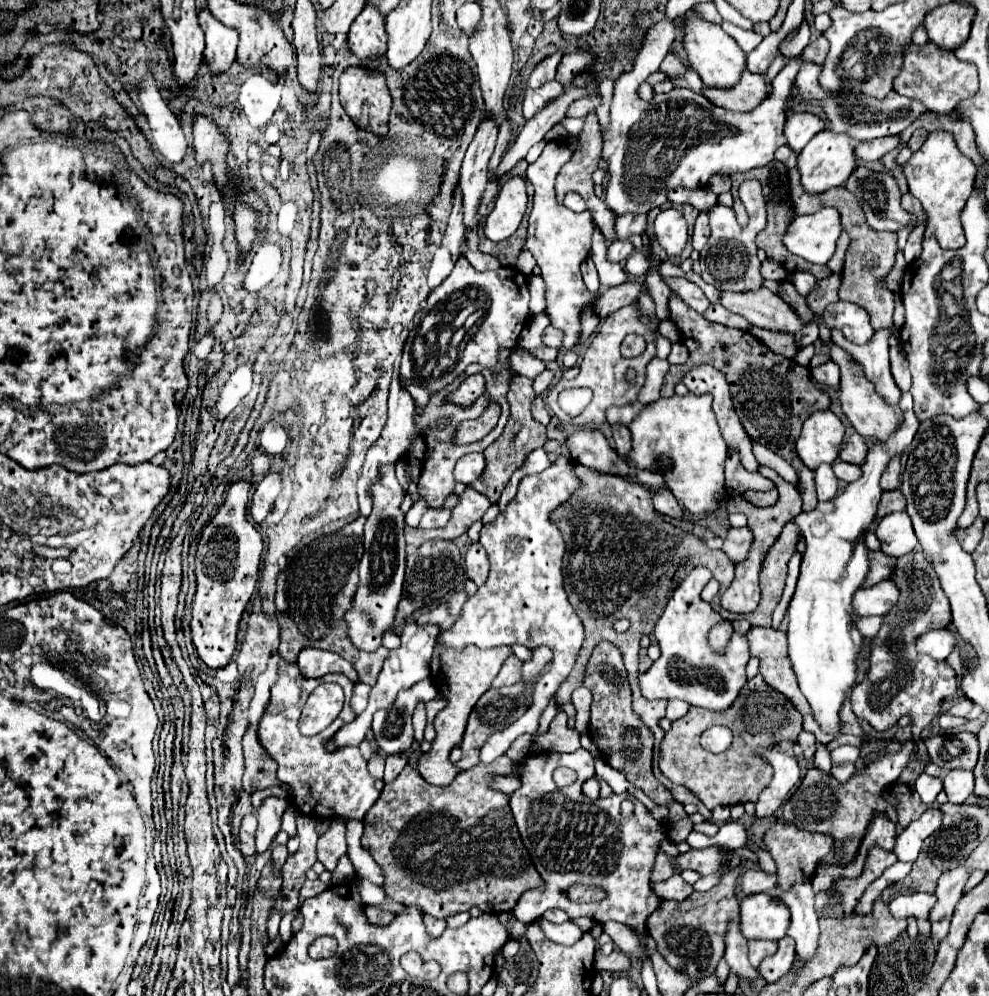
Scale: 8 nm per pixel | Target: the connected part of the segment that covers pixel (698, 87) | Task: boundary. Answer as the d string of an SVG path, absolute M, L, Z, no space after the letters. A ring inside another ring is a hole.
M686 71L680 81L672 81L672 83L674 83L674 87L676 85L682 85L682 87L688 87L688 89L692 89L696 93L702 93L704 91L704 83L702 83L702 79L694 71Z

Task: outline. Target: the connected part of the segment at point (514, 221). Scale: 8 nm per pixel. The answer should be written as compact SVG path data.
M510 177L498 197L492 213L486 219L484 233L490 241L502 241L508 239L520 225L522 215L526 211L526 179L524 177Z

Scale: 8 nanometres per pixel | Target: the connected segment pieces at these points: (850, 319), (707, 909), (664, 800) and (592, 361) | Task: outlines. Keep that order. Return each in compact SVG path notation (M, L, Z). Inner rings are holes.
M832 303L824 309L822 317L828 327L838 327L844 337L854 345L868 345L874 337L868 313L854 303Z
M718 845L722 851L722 865L718 869L720 881L710 891L694 891L684 901L660 901L660 905L654 909L654 913L648 917L646 927L650 935L654 937L658 951L666 957L666 961L680 969L690 973L692 977L706 977L714 973L720 957L724 955L724 931L728 921L740 915L740 903L736 899L736 887L738 879L744 871L742 865L732 867L732 851Z
M602 641L596 645L584 675L584 685L592 691L592 707L590 707L590 727L588 735L598 745L600 757L614 767L616 771L624 773L626 779L636 787L642 789L650 799L654 799L658 805L668 805L670 809L670 821L680 821L686 817L686 811L680 803L676 803L670 795L670 791L656 781L652 775L652 747L654 747L654 735L644 725L640 715L632 709L632 691L626 677L626 669L622 663L622 653L612 645L610 641Z
M622 307L622 309L618 309L616 313L608 315L608 317L600 323L598 333L594 335L590 347L586 349L586 353L584 353L584 357L582 357L582 361L580 361L580 375L578 375L576 379L570 379L570 381L562 377L562 379L548 391L546 401L548 401L550 409L554 411L554 415L556 415L560 421L570 423L570 425L576 425L576 427L600 429L600 427L606 423L606 409L608 409L608 407L628 405L628 403L634 403L634 401L638 399L638 393L640 393L640 389L644 387L644 381L646 381L646 365L650 363L650 359L654 357L654 353L656 353L656 349L654 349L654 333L648 331L648 329L636 319L636 313L634 313L630 307ZM630 333L642 335L642 337L646 339L646 349L644 349L642 355L638 355L638 357L634 357L634 359L624 359L624 357L620 355L618 347L620 347L622 339L624 339L626 335L630 335ZM628 367L634 367L634 369L638 371L638 377L636 377L634 383L626 383L626 381L624 381L624 373L626 373ZM566 387L590 387L590 389L594 391L592 403L584 409L582 415L578 415L578 417L574 417L574 419L572 419L570 415L566 415L566 413L558 407L558 393L560 393L562 389L566 389Z

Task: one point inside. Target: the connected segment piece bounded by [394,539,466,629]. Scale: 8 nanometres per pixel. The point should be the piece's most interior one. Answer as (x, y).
(434, 573)

